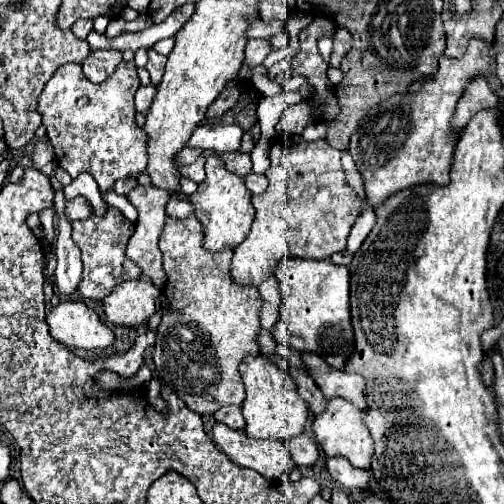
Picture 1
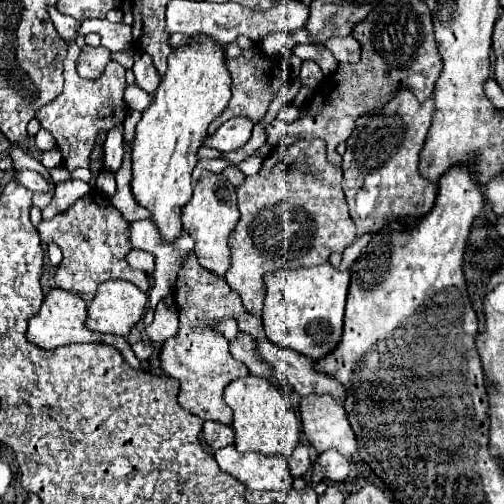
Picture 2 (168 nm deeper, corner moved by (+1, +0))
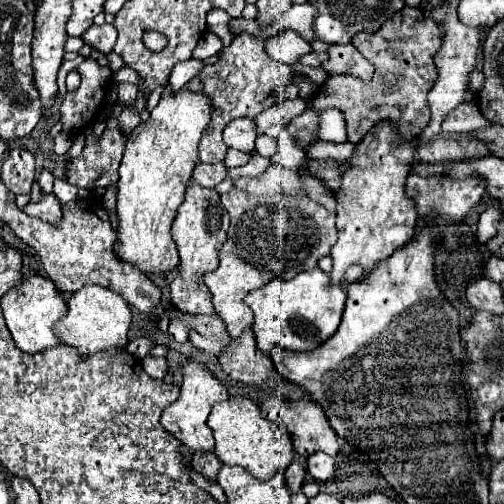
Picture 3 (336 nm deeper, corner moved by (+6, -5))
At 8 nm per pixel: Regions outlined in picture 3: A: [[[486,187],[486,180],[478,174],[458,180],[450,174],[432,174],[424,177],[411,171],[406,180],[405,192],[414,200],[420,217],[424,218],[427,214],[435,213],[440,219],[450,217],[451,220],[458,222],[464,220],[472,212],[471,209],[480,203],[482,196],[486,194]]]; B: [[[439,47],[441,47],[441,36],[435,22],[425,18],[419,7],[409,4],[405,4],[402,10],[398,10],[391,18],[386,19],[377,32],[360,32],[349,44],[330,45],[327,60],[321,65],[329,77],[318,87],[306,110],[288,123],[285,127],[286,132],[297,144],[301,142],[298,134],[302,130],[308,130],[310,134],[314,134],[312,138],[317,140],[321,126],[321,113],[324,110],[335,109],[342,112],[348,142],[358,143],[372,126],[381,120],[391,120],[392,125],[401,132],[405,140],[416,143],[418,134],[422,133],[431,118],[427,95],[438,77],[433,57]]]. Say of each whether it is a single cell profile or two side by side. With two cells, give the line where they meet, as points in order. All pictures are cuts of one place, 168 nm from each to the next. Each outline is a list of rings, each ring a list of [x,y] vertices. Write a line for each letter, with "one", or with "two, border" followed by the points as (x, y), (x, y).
A: one
B: two, border (350, 43), (372, 66), (371, 77), (365, 80), (359, 76), (345, 73), (329, 75)

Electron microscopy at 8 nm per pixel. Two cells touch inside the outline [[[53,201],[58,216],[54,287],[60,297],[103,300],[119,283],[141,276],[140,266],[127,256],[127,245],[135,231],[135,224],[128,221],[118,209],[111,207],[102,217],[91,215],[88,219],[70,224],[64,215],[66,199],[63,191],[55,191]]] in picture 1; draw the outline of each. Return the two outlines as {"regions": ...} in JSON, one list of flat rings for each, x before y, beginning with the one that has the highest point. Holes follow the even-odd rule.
{"regions":[[[55,191,53,201,58,216,55,242,57,267,54,287,60,297,73,299,78,297,78,287,83,276,81,251,72,241,72,226,64,215,66,199,63,191]],[[111,207,102,217,91,215,88,219,73,222,71,226,71,238,81,251,83,264,78,297,103,300,119,283,133,281,141,276,140,266,127,256,127,245,135,231,135,224,128,221,118,209]]]}

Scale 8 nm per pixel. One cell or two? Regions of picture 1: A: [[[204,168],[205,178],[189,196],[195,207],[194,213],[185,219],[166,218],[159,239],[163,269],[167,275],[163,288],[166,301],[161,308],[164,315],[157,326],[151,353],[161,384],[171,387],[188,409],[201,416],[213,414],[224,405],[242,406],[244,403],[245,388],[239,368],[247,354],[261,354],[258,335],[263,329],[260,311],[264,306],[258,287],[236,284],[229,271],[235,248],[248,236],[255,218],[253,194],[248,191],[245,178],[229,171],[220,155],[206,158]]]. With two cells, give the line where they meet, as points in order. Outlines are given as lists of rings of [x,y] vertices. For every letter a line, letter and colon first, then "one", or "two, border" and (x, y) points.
A: two, border (195, 213), (203, 227), (203, 245), (207, 249), (217, 251), (231, 245), (234, 248)

